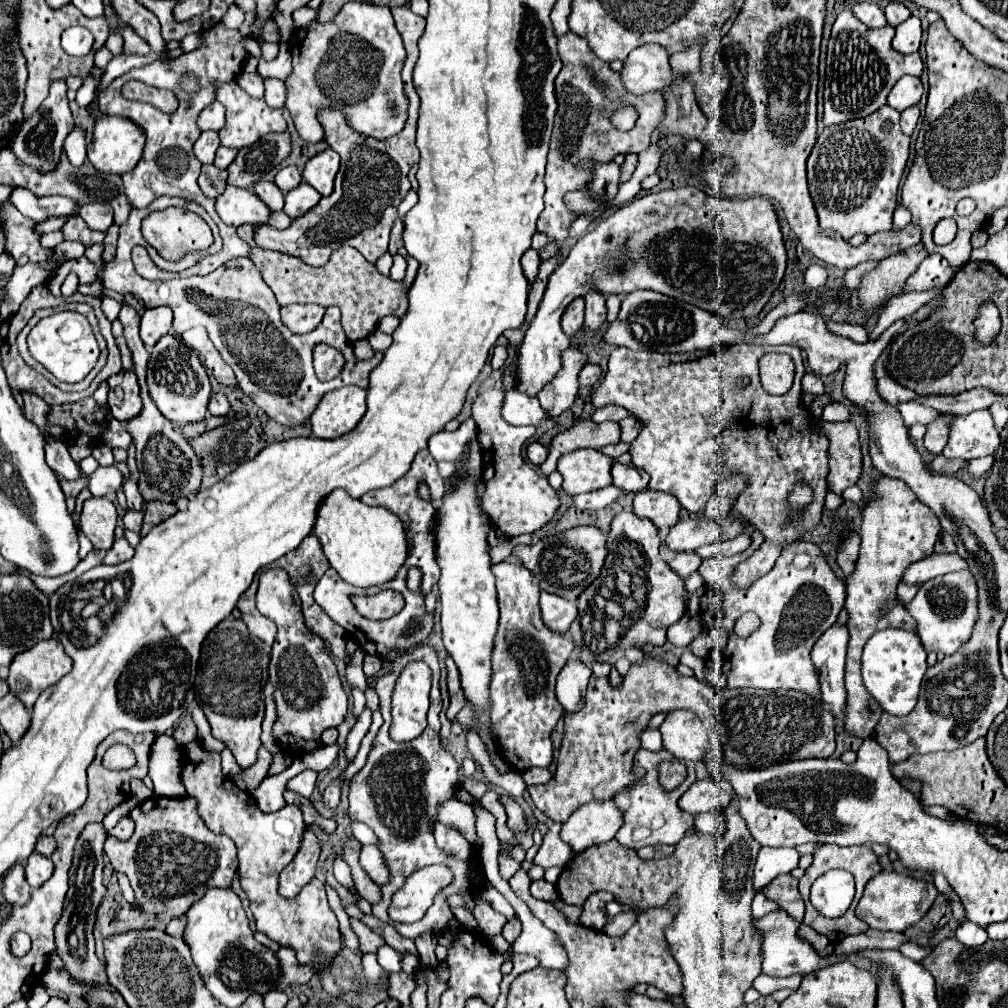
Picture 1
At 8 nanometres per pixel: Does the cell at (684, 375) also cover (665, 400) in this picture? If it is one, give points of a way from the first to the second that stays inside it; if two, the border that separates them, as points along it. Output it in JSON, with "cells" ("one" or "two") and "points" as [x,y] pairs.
{"cells":"one","points":[[680,390]]}

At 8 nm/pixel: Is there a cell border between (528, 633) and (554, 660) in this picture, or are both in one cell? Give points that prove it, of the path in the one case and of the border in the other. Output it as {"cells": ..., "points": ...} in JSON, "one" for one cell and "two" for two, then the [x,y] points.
{"cells":"one","points":[[538,649]]}

